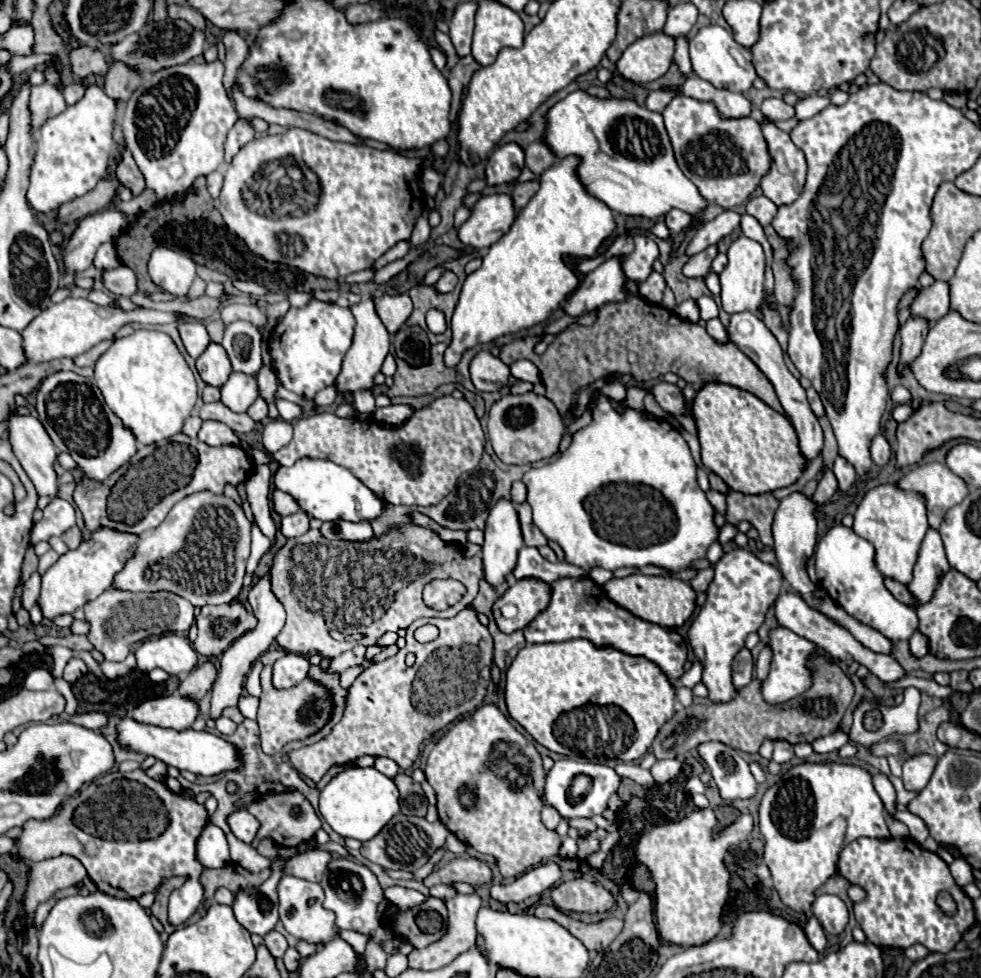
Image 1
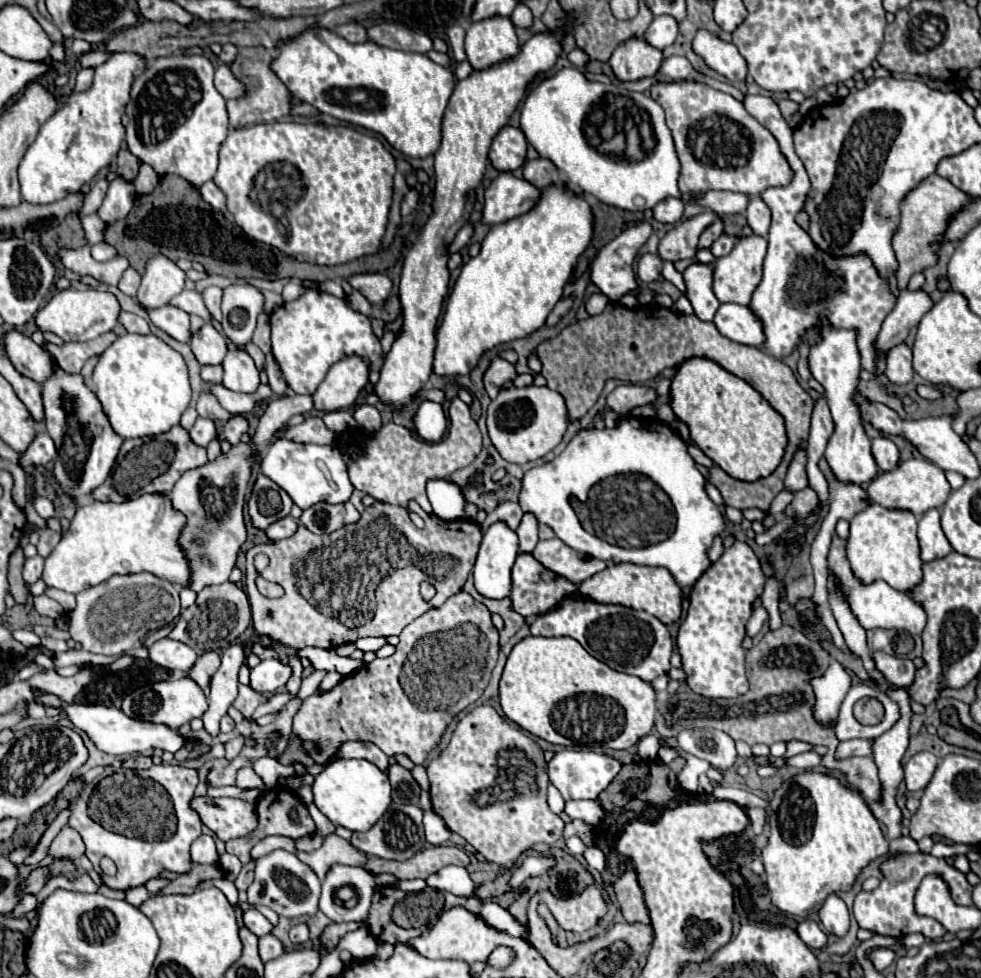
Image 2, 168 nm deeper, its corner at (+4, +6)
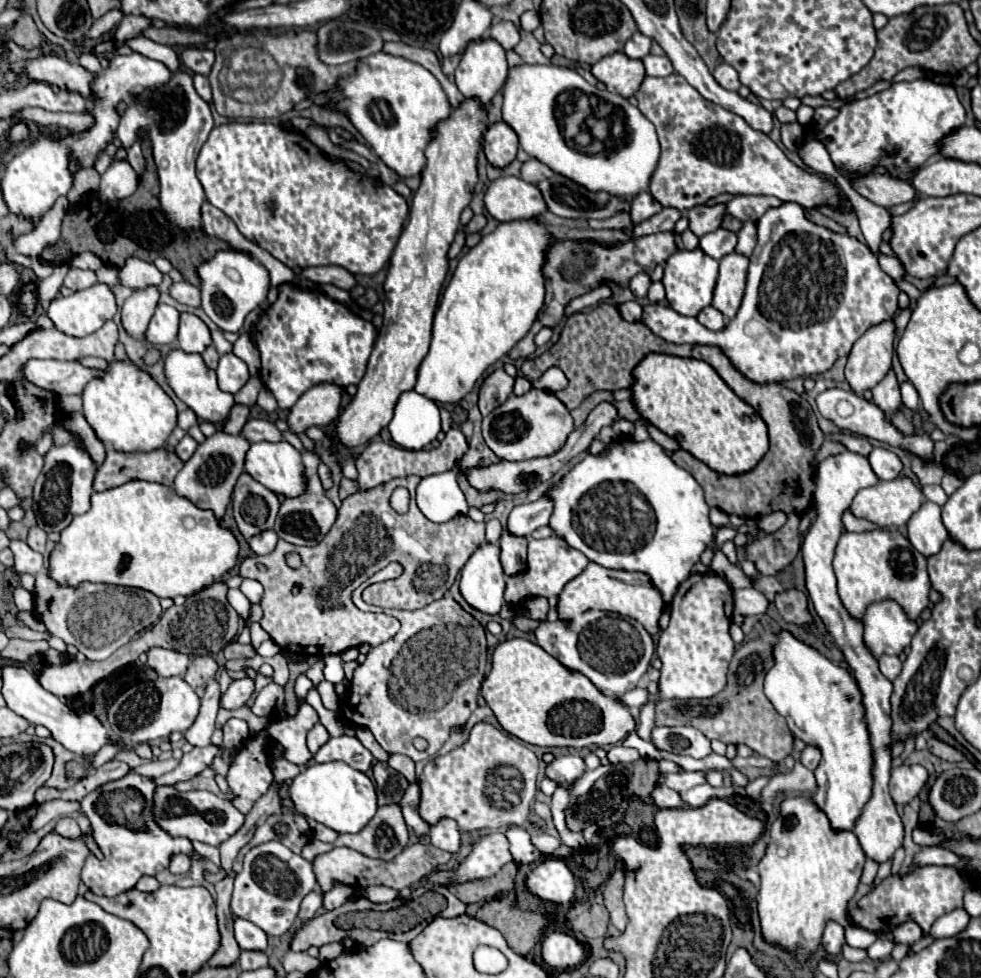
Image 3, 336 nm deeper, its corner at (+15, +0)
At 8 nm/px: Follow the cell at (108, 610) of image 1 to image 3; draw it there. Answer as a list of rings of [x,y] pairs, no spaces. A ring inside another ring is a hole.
[[[49,573],[35,575],[33,603],[35,613],[39,615],[47,631],[61,637],[67,645],[75,645],[91,661],[107,659],[137,633],[151,627],[163,613],[159,599],[149,591],[103,583],[81,583],[77,587],[63,587],[57,585],[57,581],[49,577]]]

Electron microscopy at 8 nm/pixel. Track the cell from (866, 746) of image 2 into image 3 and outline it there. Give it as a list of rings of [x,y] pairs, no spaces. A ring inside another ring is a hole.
[[[807,745],[807,747],[801,751],[801,763],[803,763],[807,769],[813,771],[813,769],[819,765],[819,761],[821,761],[821,751],[819,751],[819,749]]]

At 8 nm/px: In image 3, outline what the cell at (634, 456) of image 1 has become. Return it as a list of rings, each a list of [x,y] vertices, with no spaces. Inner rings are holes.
[[[623,439],[611,443],[599,457],[587,455],[581,463],[573,465],[559,483],[551,485],[547,493],[555,501],[549,525],[559,537],[563,537],[571,547],[583,551],[589,561],[607,569],[641,571],[649,575],[665,603],[671,603],[679,583],[691,575],[699,555],[713,541],[713,525],[709,521],[709,505],[703,499],[703,489],[691,473],[673,463],[663,447],[653,439],[641,443]]]

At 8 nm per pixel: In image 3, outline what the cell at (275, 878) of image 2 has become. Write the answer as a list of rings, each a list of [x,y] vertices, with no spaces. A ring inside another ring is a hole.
[[[269,841],[253,847],[245,855],[243,869],[235,875],[231,911],[237,917],[255,923],[265,933],[279,937],[293,927],[303,897],[313,889],[317,889],[317,879],[311,861],[293,853],[279,841]]]

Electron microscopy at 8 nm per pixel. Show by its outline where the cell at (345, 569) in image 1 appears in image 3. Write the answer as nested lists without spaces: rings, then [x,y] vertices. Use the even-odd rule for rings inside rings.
[[[401,477],[349,495],[337,509],[335,525],[317,547],[303,549],[287,541],[279,541],[273,553],[265,557],[255,555],[241,563],[241,577],[257,579],[265,587],[261,601],[265,615],[261,619],[261,627],[279,647],[297,655],[325,657],[363,643],[375,647],[391,639],[399,631],[397,619],[363,613],[351,601],[351,591],[367,577],[389,565],[389,561],[399,561],[407,577],[411,577],[411,583],[417,583],[421,607],[445,595],[467,559],[485,543],[485,523],[475,523],[467,515],[457,515],[447,523],[429,521],[415,503],[415,489],[419,481],[419,477]],[[397,487],[405,487],[411,493],[411,505],[405,515],[399,515],[389,505],[389,497]],[[287,553],[301,555],[303,563],[297,573],[293,573],[293,569],[285,563]],[[259,565],[265,565],[267,569],[261,571]],[[305,573],[309,573],[309,577],[303,577]],[[293,583],[301,583],[303,593],[293,595]]]

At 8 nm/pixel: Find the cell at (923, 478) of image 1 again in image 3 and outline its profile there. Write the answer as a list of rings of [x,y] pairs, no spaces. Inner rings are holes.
[[[897,477],[893,481],[879,481],[873,487],[861,489],[849,511],[855,517],[863,517],[879,527],[899,527],[921,507],[921,487],[909,477]]]

